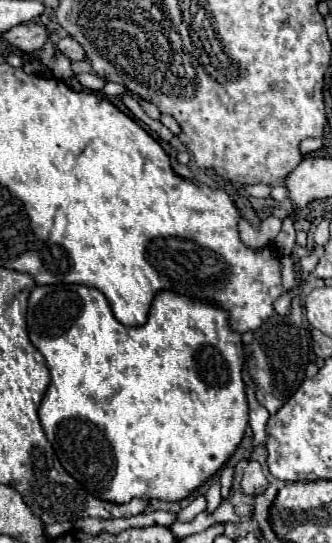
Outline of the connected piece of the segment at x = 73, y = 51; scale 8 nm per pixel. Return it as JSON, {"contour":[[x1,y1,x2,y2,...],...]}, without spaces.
{"contour":[[72,37,60,39,60,41,56,43,56,47,58,47,58,51,64,53,70,61,84,61,84,49,82,49,80,43,74,41]]}

